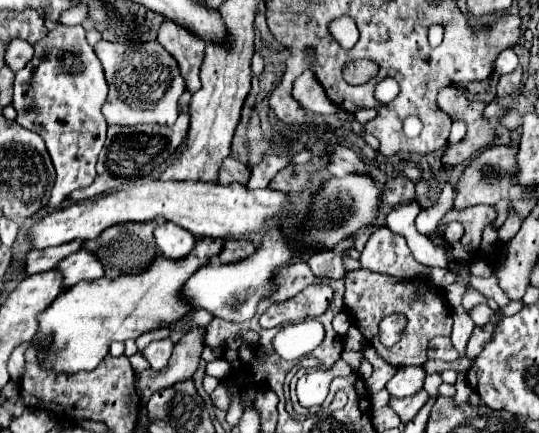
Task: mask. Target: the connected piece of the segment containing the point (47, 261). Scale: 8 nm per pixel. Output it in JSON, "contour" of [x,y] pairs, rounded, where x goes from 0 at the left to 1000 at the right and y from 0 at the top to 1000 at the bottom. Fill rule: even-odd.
{"contour":[[[135,554],[113,568],[98,568],[98,573],[83,573],[83,577],[58,577],[50,587],[50,605],[46,605],[46,633],[72,633],[72,628],[87,628],[98,624],[106,614],[106,605],[113,605],[121,591],[150,577],[154,554]]]}

